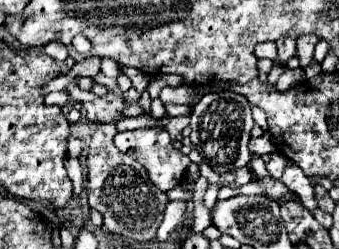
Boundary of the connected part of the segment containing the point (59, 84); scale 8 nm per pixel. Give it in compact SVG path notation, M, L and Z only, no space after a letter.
M61 74L57 78L53 78L47 86L45 86L45 94L53 92L53 90L67 90L67 86L73 82L73 78L69 74Z

